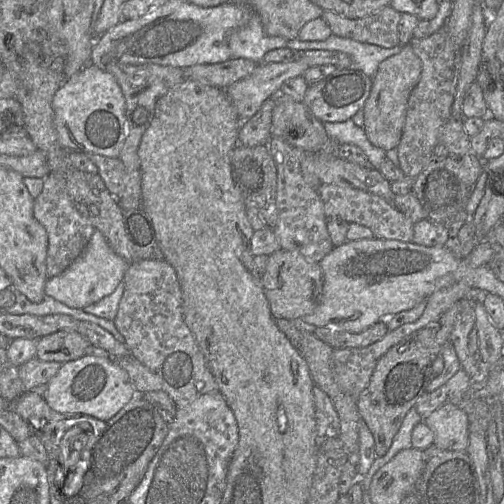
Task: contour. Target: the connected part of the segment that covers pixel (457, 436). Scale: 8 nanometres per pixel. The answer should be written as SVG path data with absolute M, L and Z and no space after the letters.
M447 402L423 421L434 432L434 444L437 447L467 451L470 422L464 408Z

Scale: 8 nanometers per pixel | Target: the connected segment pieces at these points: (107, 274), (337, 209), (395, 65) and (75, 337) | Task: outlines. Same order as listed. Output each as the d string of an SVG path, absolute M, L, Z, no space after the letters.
M95 231L81 255L61 274L48 278L45 295L70 308L83 309L110 295L123 281L129 263L116 254L100 231Z
M320 185L316 190L328 219L338 218L349 224L365 226L373 232L374 238L412 242L414 223L397 210L392 202L350 186Z
M408 43L400 53L388 57L378 67L373 77L370 95L363 107L364 130L369 141L385 151L398 146L407 113L408 98L417 84L422 71L422 62Z
M59 331L38 340L36 358L63 364L84 356L89 345L91 343L78 332Z

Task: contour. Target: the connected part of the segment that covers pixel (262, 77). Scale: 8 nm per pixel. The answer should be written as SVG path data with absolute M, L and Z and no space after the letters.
M296 58L287 62L259 63L250 75L229 85L225 91L240 121L254 116L267 99L280 95L286 81L303 76L308 68L306 62Z

